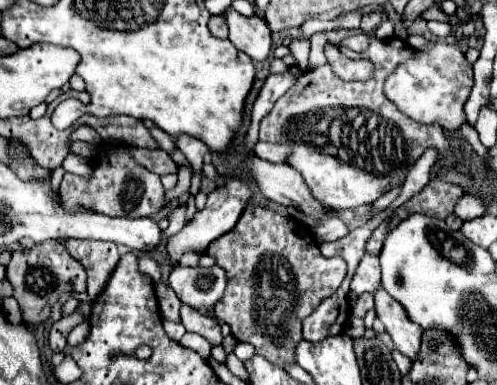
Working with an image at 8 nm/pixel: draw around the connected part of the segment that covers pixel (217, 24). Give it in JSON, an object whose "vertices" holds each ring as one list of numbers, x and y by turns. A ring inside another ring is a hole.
{"vertices":[[211,17,211,19,209,19,209,29,211,29,211,33,213,33,215,37,219,37,219,39,227,39,227,35,229,35,225,17]]}

